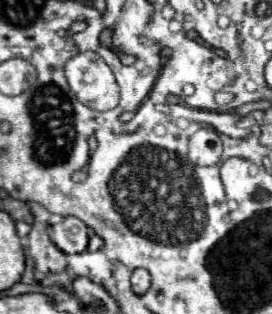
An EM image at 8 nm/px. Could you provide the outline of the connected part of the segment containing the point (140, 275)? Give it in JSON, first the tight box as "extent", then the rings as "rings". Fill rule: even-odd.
{"extent":[132,269,150,295],"rings":[[[136,269],[132,273],[132,291],[136,295],[144,295],[150,289],[150,273],[146,269]]]}

